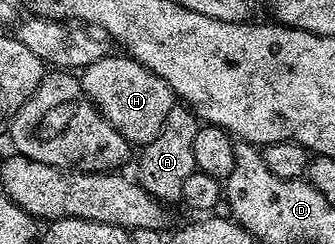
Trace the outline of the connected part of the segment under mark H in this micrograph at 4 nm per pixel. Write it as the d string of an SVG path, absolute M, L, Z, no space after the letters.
M108 55L89 63L81 71L83 90L97 108L99 114L111 124L132 146L144 147L156 139L165 127L165 119L171 108L177 104L177 98L171 92L169 83L141 63L126 55Z

